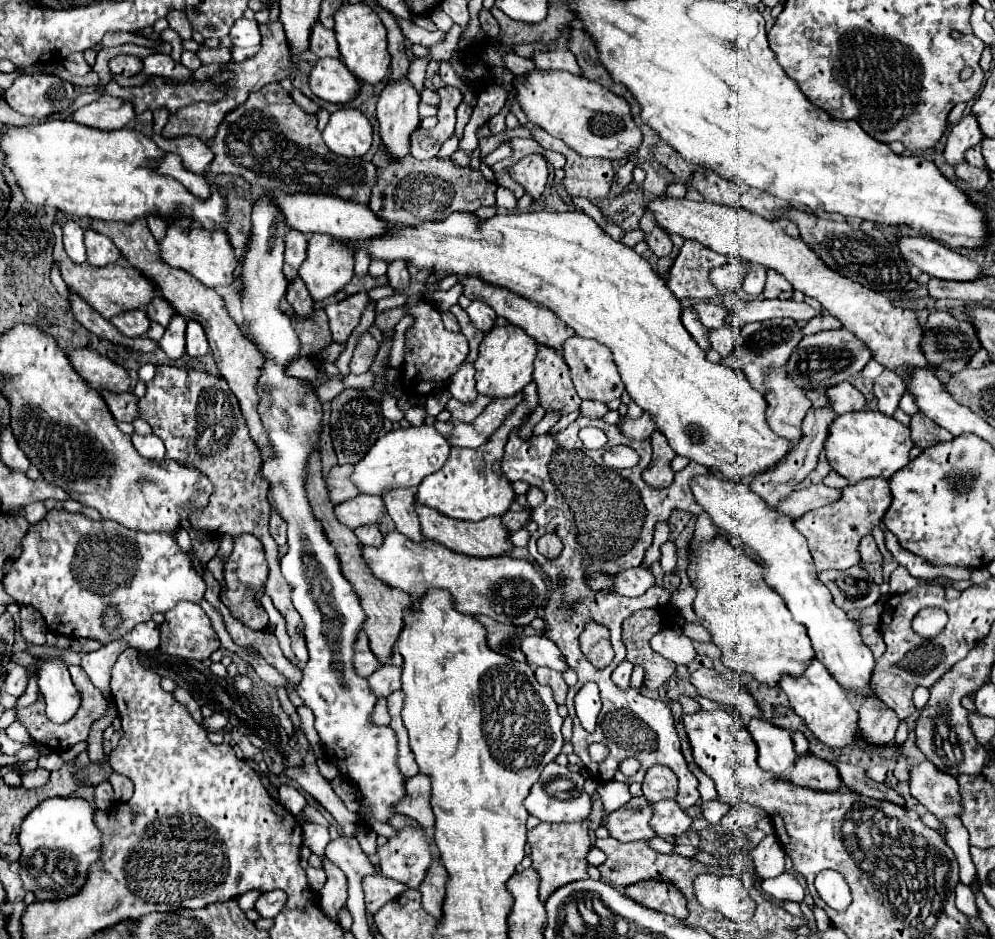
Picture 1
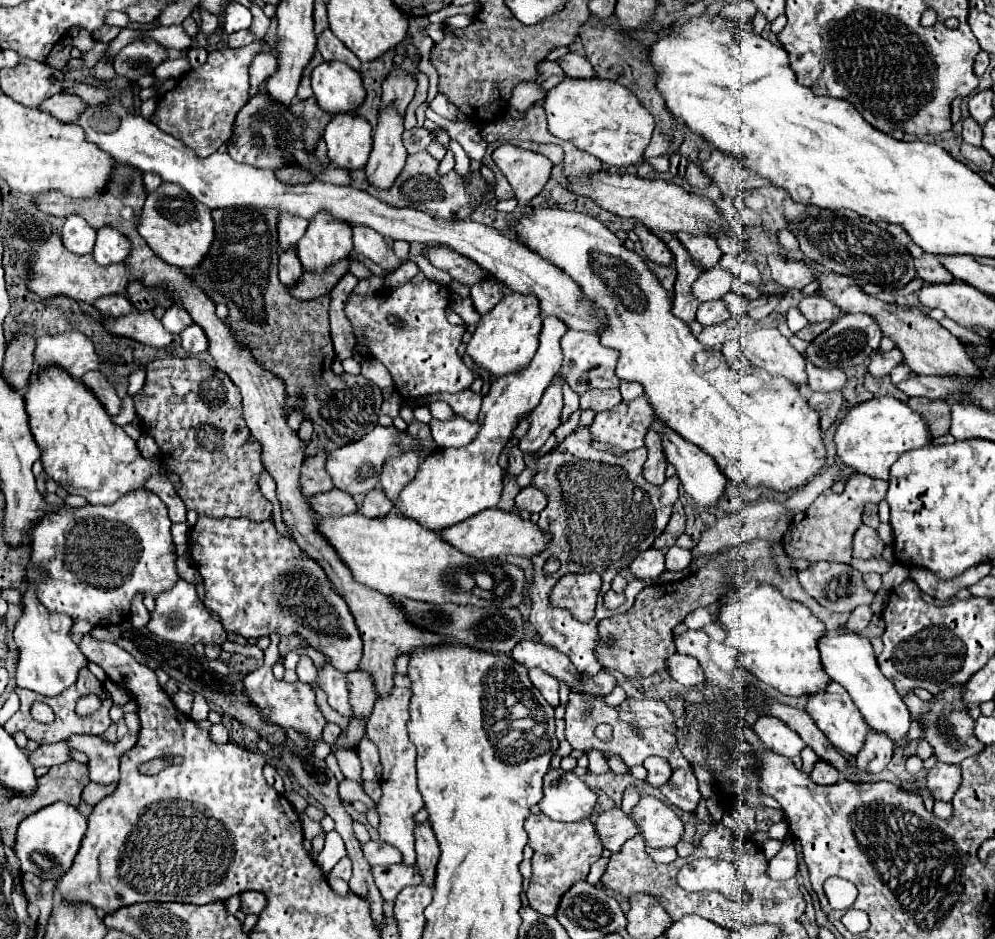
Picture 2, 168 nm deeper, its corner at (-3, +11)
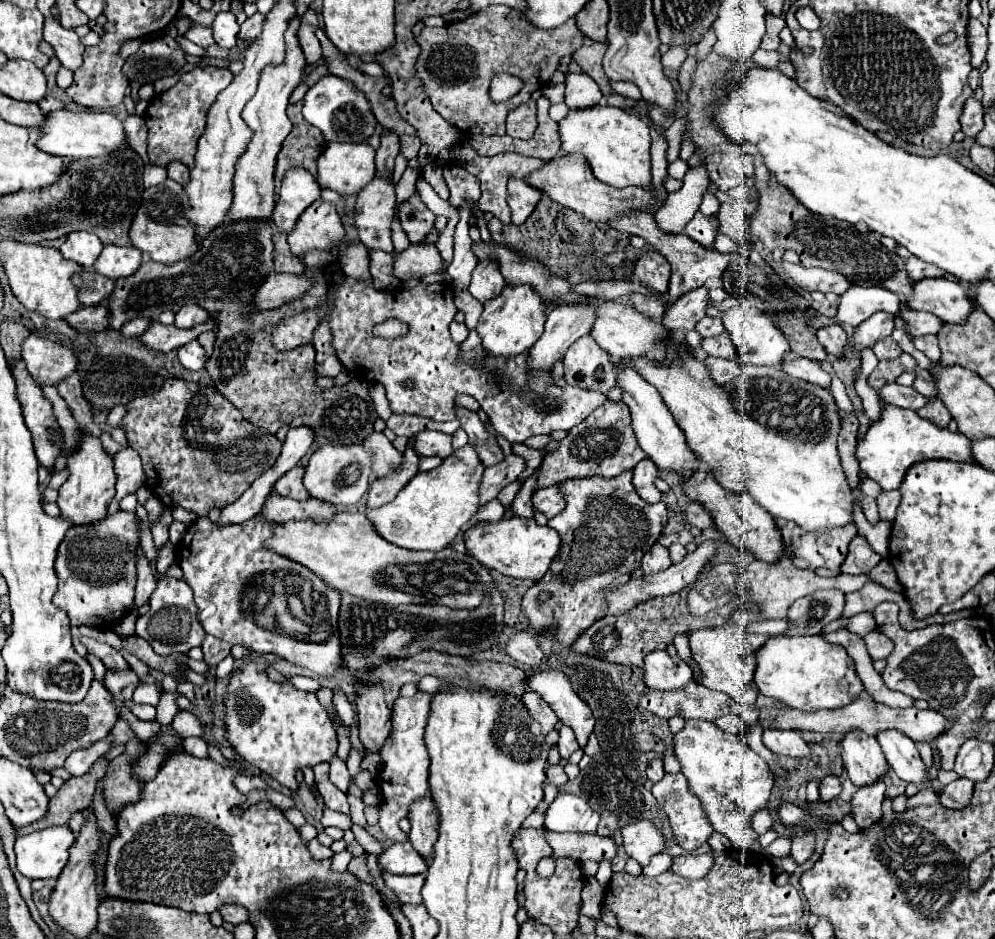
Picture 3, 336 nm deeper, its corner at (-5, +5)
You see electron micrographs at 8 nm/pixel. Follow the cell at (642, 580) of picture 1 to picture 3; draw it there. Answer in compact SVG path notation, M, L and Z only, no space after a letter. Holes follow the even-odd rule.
M655 544L641 560L641 570L643 574L657 574L665 568L671 566L671 558L669 558L669 550L663 548L661 544Z

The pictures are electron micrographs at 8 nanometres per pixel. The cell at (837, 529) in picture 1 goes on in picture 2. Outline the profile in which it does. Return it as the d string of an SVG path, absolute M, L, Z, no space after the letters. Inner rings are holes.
M855 474L847 480L845 492L823 492L805 512L797 514L783 536L783 548L789 558L805 558L809 562L851 562L851 542L855 530L861 526L863 506L867 502L879 504L887 494L887 482L865 474Z

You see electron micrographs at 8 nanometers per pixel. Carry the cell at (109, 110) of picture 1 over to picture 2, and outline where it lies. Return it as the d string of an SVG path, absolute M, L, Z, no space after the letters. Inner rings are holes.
M55 94L49 100L45 100L41 104L41 112L51 114L55 120L61 122L69 122L75 120L87 106L83 104L83 100L79 100L77 96L69 96L69 94Z

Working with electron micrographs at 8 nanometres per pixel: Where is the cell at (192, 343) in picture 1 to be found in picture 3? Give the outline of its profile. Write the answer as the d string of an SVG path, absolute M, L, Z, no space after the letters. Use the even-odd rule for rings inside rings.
M197 340L181 346L177 356L179 356L179 362L181 362L187 370L201 370L201 368L205 366L205 360L207 360L205 350L203 350L203 346L201 346Z

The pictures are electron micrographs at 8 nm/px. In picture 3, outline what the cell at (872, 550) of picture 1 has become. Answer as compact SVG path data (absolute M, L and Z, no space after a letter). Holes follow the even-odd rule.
M855 536L849 544L849 554L841 566L841 572L849 572L849 574L867 574L871 572L871 568L875 568L883 558L879 554L875 554L875 550L871 548L871 544L867 542L867 538L863 536Z

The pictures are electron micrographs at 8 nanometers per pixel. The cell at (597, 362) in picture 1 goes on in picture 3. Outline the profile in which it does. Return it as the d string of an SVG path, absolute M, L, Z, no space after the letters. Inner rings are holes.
M589 334L573 342L573 346L567 350L563 358L563 366L565 382L571 386L607 394L617 382L615 364Z

